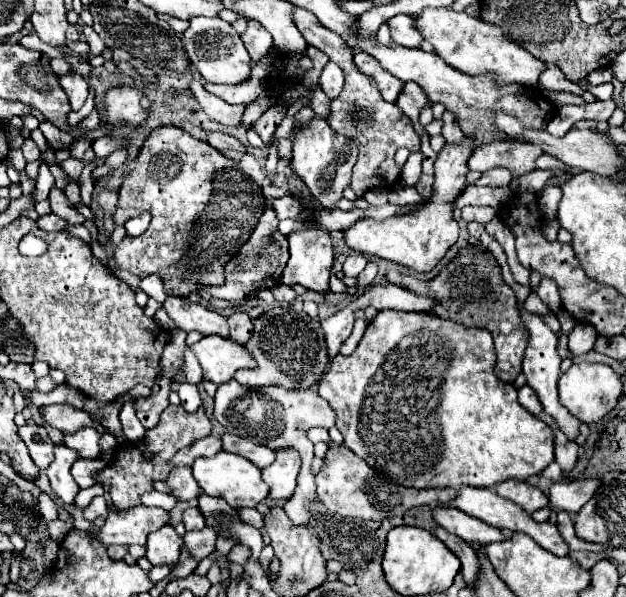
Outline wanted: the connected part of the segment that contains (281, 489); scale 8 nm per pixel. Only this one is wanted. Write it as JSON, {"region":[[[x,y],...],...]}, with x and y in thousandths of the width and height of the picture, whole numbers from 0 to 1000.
{"region":[[[471,752],[439,755],[439,772],[433,782],[420,786],[420,806],[433,816],[433,836],[462,836],[474,812],[474,792],[481,782],[478,759]]]}

